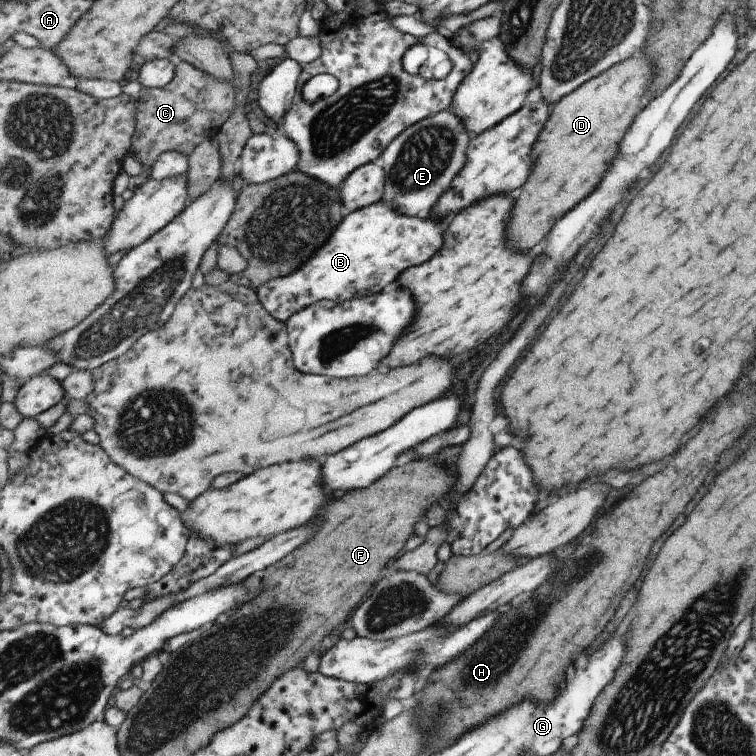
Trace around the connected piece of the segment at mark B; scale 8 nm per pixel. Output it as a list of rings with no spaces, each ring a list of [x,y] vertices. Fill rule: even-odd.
[[[380,201],[371,204],[347,215],[341,224],[335,228],[329,242],[317,252],[317,256],[313,256],[313,260],[303,264],[303,268],[295,270],[293,274],[287,274],[287,276],[278,277],[267,282],[267,284],[263,284],[261,288],[257,289],[256,294],[265,309],[276,320],[287,323],[293,314],[297,314],[303,308],[317,302],[331,300],[332,302],[343,303],[347,300],[355,300],[355,298],[373,294],[373,292],[380,292],[393,284],[395,278],[399,278],[409,268],[415,268],[429,262],[433,256],[437,256],[437,252],[441,252],[441,248],[443,248],[441,242],[443,242],[443,236],[445,236],[445,230],[447,230],[449,223],[448,218],[437,220],[430,215],[423,218],[423,216],[403,214],[387,202]]]

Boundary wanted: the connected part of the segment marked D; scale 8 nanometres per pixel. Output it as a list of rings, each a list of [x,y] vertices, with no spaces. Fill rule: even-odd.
[[[638,53],[635,58],[617,64],[617,68],[585,82],[554,105],[545,132],[541,132],[541,140],[537,140],[537,148],[533,148],[533,172],[515,202],[515,222],[511,218],[507,224],[509,248],[513,252],[529,252],[541,244],[553,224],[595,190],[621,141],[649,102],[647,94],[654,89],[653,78],[655,62],[644,53]]]

